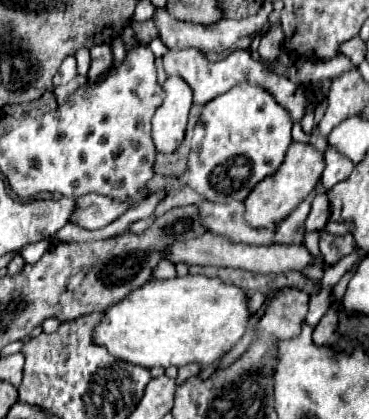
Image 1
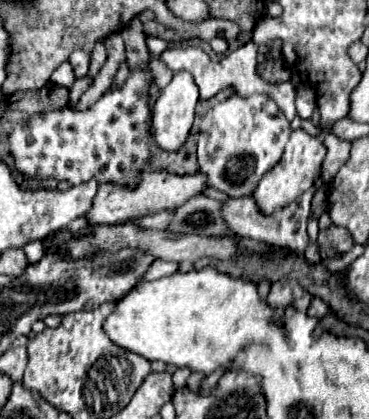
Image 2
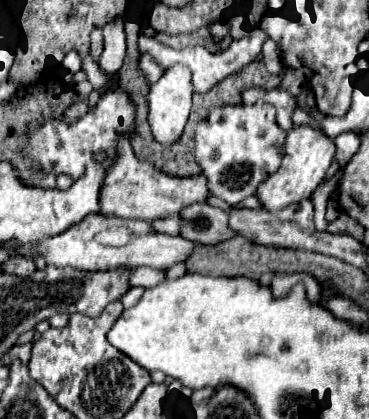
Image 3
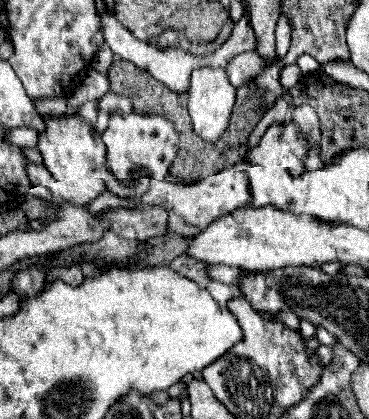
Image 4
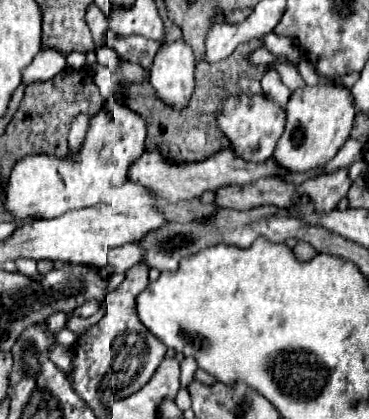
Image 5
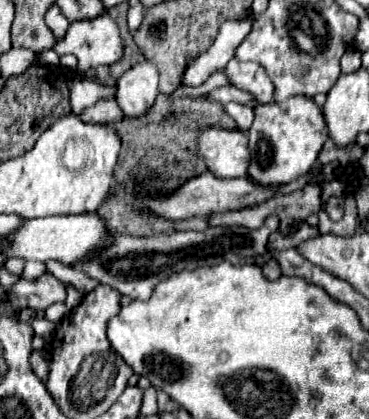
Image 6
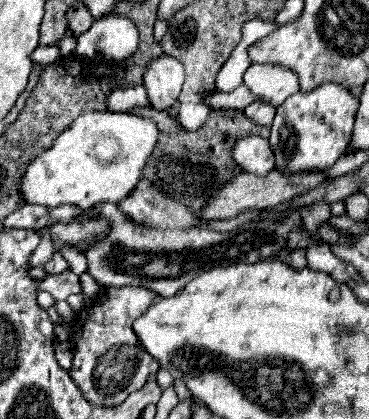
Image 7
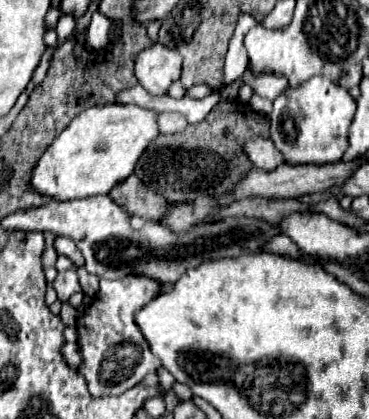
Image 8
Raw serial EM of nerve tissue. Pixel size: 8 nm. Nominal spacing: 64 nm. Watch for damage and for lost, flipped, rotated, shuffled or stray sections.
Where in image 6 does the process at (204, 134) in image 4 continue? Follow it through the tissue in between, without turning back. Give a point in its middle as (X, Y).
(137, 90)

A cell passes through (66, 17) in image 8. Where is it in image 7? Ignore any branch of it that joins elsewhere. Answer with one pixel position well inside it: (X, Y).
(67, 45)

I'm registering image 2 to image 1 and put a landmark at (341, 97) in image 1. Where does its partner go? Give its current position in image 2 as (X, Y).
(338, 98)

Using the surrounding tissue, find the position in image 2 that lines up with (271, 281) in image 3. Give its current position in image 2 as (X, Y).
(273, 281)

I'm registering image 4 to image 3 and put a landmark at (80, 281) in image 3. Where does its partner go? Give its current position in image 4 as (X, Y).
(277, 280)

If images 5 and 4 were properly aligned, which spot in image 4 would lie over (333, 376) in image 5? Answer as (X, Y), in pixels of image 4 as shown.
(39, 400)

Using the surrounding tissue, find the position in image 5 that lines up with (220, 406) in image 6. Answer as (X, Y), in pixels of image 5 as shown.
(253, 381)

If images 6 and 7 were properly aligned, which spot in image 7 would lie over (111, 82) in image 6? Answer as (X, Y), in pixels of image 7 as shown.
(140, 81)

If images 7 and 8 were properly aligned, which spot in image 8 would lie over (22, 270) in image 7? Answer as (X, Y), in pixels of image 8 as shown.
(25, 271)

